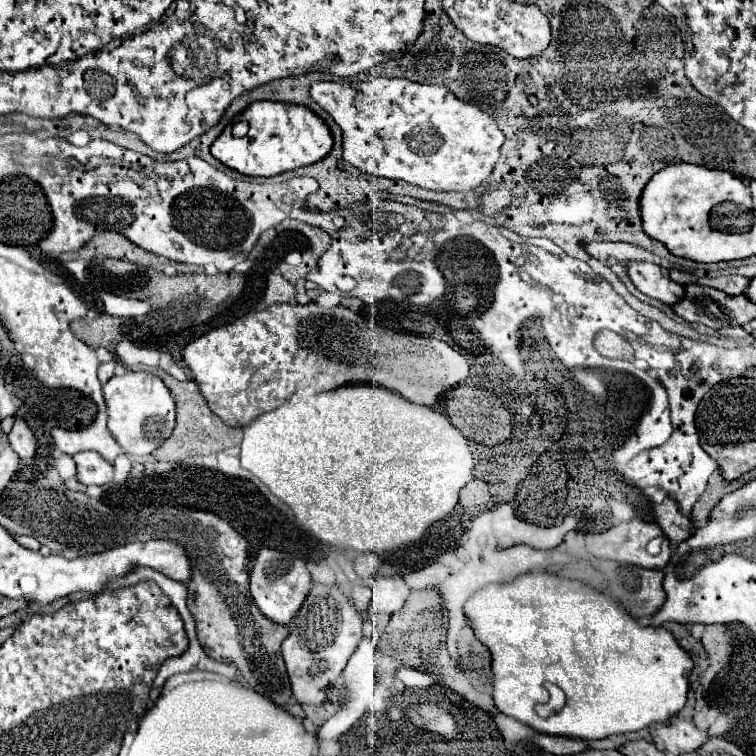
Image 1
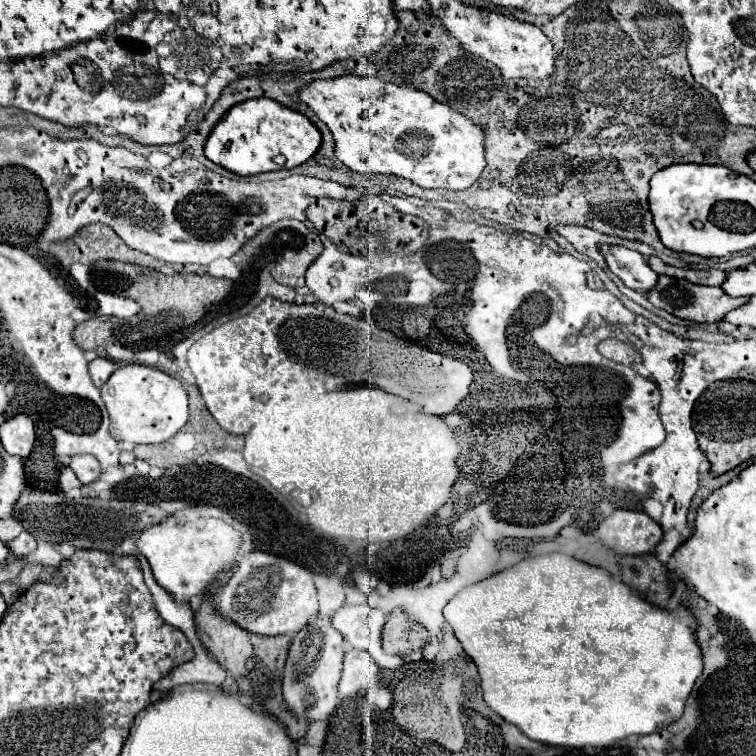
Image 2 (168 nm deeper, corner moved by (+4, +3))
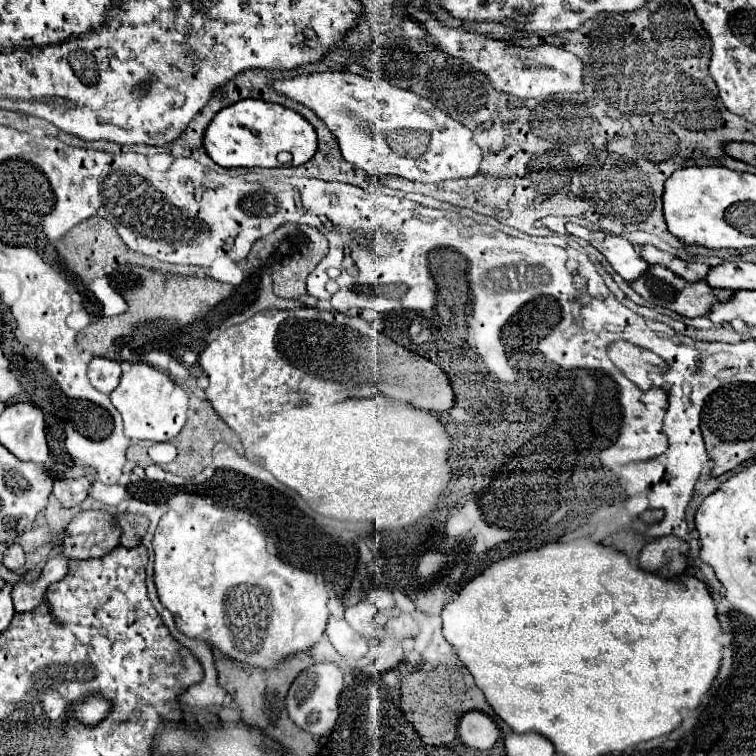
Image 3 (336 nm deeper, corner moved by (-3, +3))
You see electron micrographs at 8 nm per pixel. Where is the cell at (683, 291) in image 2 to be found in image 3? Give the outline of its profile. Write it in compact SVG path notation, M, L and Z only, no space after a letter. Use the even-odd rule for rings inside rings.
M649 266L649 272L645 276L641 276L639 280L635 280L631 284L631 288L641 294L651 306L659 306L659 308L669 308L681 316L687 318L697 318L697 316L707 316L713 308L713 304L717 302L727 302L733 298L733 290L717 290L711 288L707 282L687 282L683 278L679 278L677 274L673 274L671 270L663 268L663 266Z

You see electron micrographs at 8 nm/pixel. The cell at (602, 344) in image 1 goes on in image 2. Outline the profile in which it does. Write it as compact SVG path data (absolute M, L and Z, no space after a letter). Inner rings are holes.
M612 338L602 340L598 344L598 352L604 358L608 358L612 362L618 362L618 364L624 364L624 366L634 366L634 364L640 364L642 362L640 352L636 352L630 344L620 342L620 340L612 340Z

